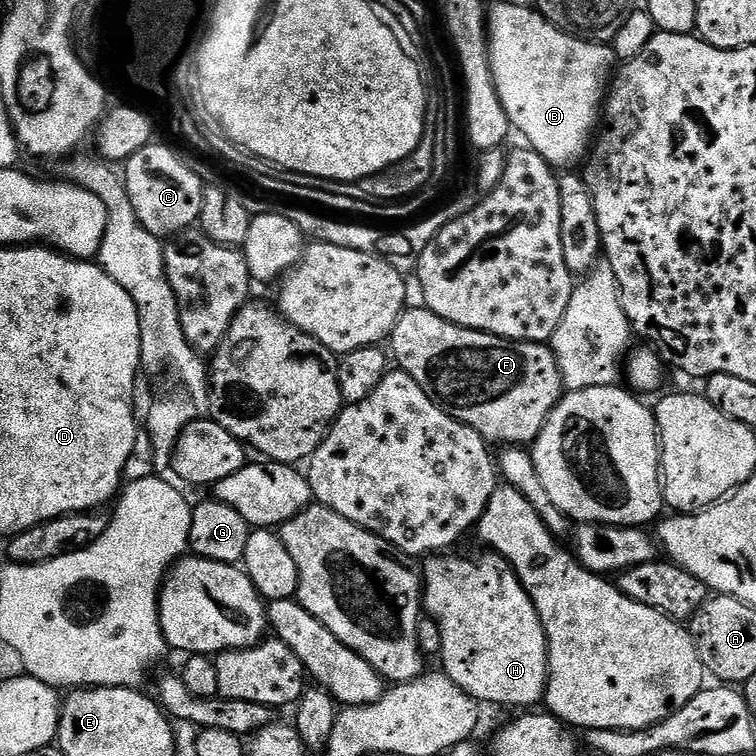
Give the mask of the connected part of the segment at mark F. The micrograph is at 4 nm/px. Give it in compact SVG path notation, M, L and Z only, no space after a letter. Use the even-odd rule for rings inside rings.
M409 307L398 318L390 337L391 355L399 371L410 374L431 400L445 408L458 422L470 426L492 446L528 446L536 441L548 415L565 395L564 375L548 344L498 338L438 318L428 308Z

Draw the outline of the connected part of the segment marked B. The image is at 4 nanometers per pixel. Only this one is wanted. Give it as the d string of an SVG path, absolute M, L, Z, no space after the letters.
M496 4L492 8L491 5L487 9L486 19L490 67L508 121L517 133L520 131L528 139L525 140L527 147L534 149L553 169L579 169L587 161L594 144L602 105L618 64L616 53L609 45L594 44L555 28L532 6L523 8L520 4Z

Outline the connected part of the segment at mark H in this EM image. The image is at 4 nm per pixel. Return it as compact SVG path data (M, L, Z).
M484 550L481 556L472 556L467 560L464 556L448 556L452 554L433 554L423 561L422 583L424 586L424 598L422 608L431 619L440 625L440 650L438 659L441 660L442 671L449 676L466 694L470 694L481 705L505 704L508 708L520 708L516 710L528 710L531 704L540 704L544 699L544 692L548 689L548 639L544 633L544 627L540 621L538 610L530 598L530 594L524 588L524 583L516 576L516 571L508 565L503 556L499 556L491 550Z

